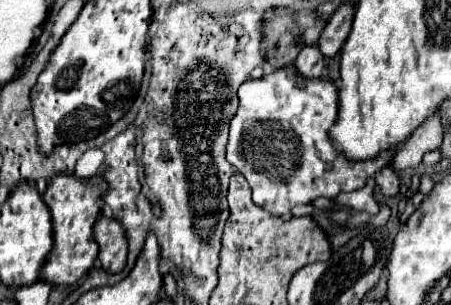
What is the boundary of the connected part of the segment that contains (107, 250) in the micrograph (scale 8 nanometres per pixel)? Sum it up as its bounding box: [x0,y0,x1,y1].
[95,215,127,273]

